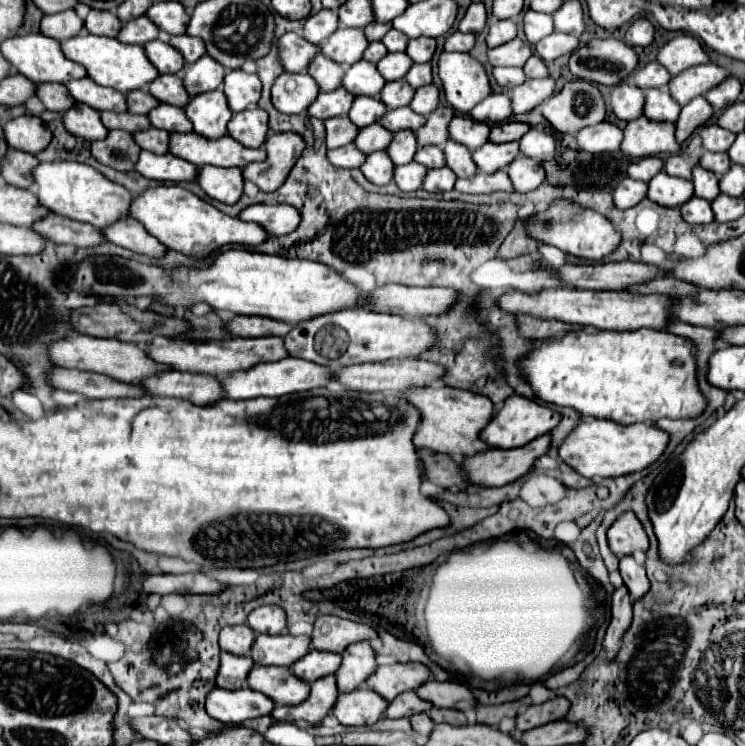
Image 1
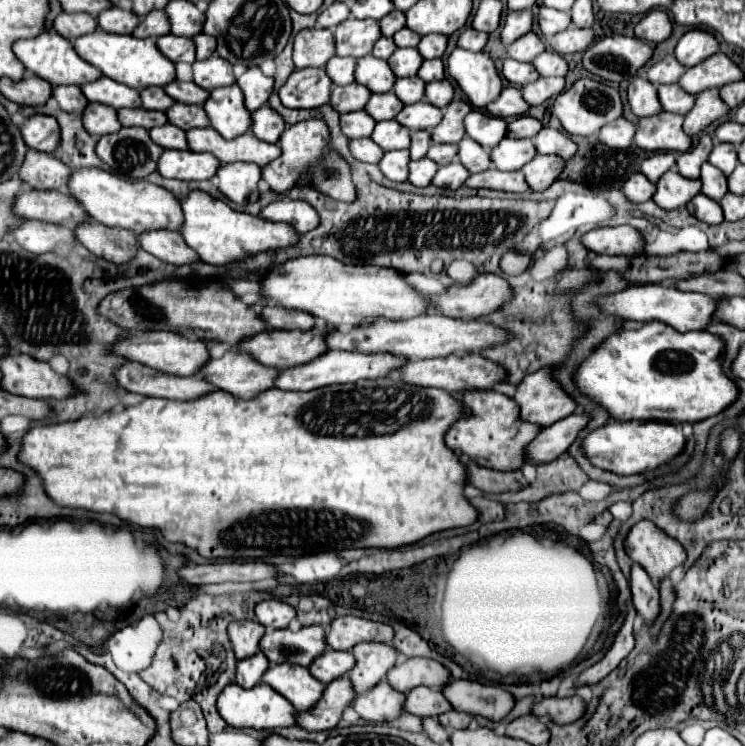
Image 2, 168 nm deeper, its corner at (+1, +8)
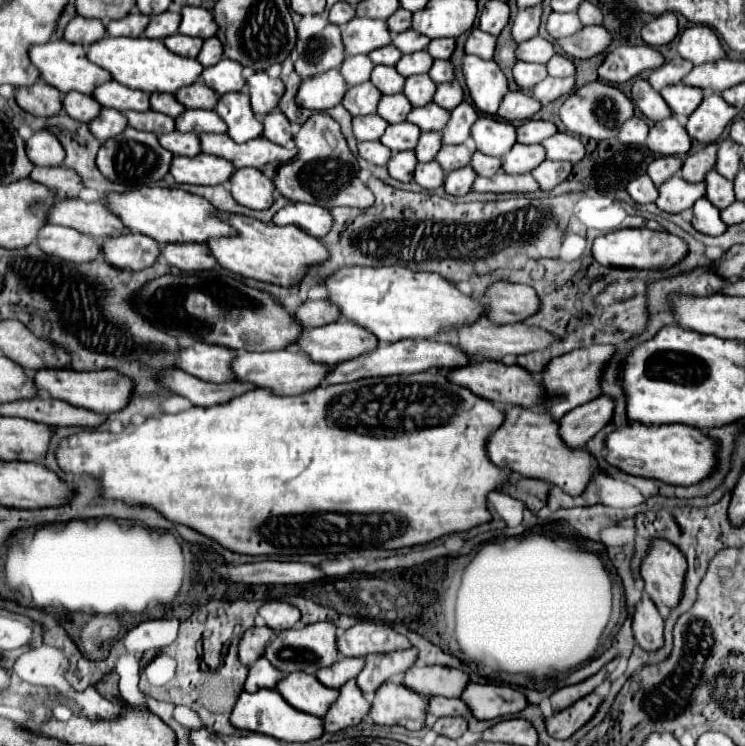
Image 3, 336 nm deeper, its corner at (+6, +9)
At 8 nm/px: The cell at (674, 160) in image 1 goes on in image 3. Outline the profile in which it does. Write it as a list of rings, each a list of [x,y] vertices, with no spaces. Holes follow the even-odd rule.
[[[709,143],[703,149],[699,149],[697,153],[687,155],[683,169],[681,169],[681,177],[689,183],[705,181],[705,175],[715,167],[717,149],[719,149],[719,143]]]

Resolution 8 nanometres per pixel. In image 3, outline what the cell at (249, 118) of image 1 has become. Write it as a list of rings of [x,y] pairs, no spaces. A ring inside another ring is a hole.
[[[279,109],[263,119],[263,127],[263,137],[267,137],[269,141],[277,141],[277,145],[289,145],[293,141],[291,123]]]

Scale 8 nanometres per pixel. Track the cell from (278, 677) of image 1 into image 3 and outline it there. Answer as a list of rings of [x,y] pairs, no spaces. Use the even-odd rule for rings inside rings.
[[[289,673],[281,681],[281,685],[277,685],[277,691],[295,709],[313,713],[317,717],[323,717],[339,697],[337,689],[329,689],[321,685],[315,675],[307,675],[307,673]]]

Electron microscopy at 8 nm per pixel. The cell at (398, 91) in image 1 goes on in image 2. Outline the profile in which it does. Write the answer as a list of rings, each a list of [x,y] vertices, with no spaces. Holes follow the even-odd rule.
[[[418,76],[396,78],[396,82],[394,82],[394,94],[396,94],[404,104],[414,104],[414,102],[422,100],[424,82],[422,82]]]

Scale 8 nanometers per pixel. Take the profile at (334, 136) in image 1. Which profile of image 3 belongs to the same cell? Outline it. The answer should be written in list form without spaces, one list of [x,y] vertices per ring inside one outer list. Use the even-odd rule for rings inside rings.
[[[365,115],[353,119],[353,133],[359,141],[379,141],[387,129],[387,121],[379,115]]]

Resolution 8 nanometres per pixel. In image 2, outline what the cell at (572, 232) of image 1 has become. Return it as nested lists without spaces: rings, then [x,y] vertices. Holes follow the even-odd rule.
[[[600,226],[582,236],[582,244],[596,254],[624,254],[644,252],[644,240],[632,226]]]

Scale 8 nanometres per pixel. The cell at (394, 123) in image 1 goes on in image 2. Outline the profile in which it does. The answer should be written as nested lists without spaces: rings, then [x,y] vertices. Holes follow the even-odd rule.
[[[422,100],[416,104],[404,106],[396,116],[396,122],[402,122],[402,126],[410,130],[424,130],[424,128],[428,130],[430,126],[436,126],[440,120],[442,120],[442,110]]]

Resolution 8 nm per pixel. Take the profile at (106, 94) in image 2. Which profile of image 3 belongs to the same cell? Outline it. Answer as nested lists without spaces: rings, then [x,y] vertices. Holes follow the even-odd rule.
[[[109,81],[109,83],[99,85],[93,91],[93,97],[97,97],[97,101],[101,101],[103,107],[113,107],[121,113],[125,113],[125,111],[149,111],[151,109],[149,93],[125,87],[117,81]]]

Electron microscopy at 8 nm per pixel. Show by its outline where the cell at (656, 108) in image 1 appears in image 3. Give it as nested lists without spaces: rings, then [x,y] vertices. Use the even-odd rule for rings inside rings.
[[[677,83],[661,89],[661,97],[665,99],[665,103],[669,103],[671,111],[683,117],[689,117],[701,105],[703,95],[705,95],[703,89],[689,87],[685,83]]]

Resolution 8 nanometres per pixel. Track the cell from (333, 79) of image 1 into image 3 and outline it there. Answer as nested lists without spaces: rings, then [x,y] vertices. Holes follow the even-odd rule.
[[[353,55],[353,57],[347,57],[341,65],[341,75],[345,77],[347,85],[353,87],[353,85],[359,85],[359,83],[365,83],[369,81],[371,77],[371,71],[373,71],[373,63],[367,55]]]

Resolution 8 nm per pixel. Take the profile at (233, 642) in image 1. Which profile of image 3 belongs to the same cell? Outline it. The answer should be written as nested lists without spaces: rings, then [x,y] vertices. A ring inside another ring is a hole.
[[[253,627],[245,631],[245,637],[239,643],[239,657],[243,665],[253,665],[259,657],[263,657],[267,643],[271,641],[273,629],[269,627]]]

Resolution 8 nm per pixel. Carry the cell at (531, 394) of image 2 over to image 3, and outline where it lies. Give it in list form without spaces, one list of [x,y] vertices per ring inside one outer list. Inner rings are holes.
[[[591,345],[587,349],[577,349],[567,355],[555,357],[543,371],[543,385],[547,393],[551,395],[549,399],[549,413],[559,421],[565,413],[571,409],[593,401],[595,397],[601,395],[601,377],[605,371],[605,365],[611,361],[615,355],[617,347],[615,345]]]

